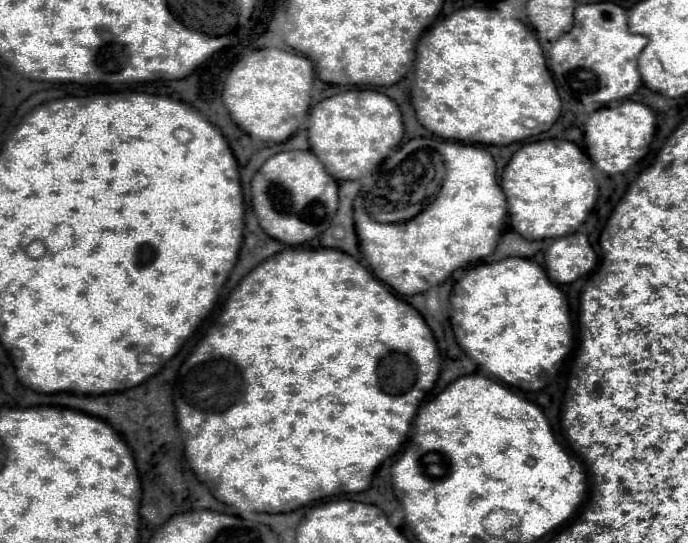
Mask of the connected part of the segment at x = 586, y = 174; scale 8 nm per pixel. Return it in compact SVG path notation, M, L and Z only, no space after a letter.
M545 139L523 143L501 175L511 227L525 239L551 239L575 233L599 197L592 169L589 157L570 141Z

